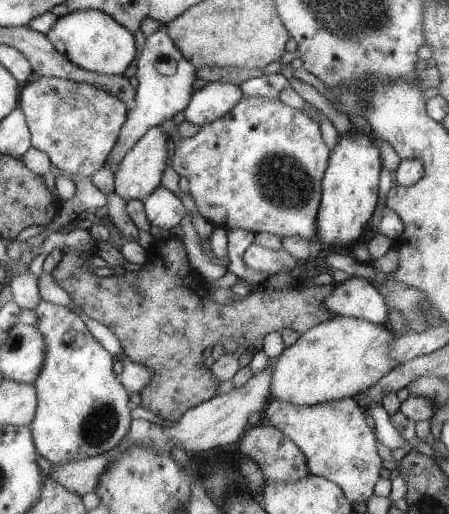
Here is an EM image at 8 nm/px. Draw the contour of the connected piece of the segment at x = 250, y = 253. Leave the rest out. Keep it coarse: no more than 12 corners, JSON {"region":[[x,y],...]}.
{"region":[[251,243],[243,264],[267,276],[295,273],[296,259],[283,247]]}

